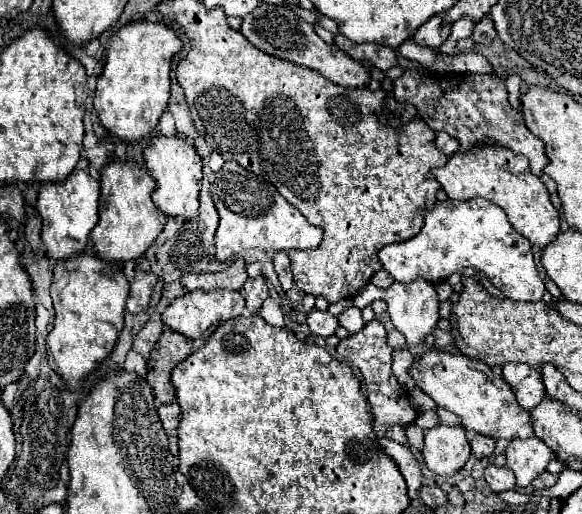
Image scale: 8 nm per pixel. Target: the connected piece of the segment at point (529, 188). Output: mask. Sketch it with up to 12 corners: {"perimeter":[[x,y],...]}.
{"perimeter":[[500,145],[434,169],[456,201],[484,197],[546,247],[560,217],[528,159]]}

